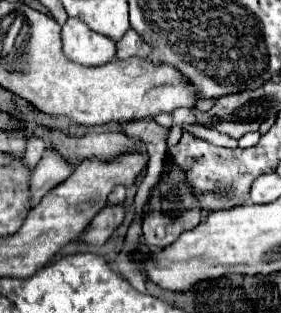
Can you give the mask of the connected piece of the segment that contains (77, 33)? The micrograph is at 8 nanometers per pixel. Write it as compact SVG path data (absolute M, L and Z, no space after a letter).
M69 17L63 25L63 53L79 65L103 65L115 59L115 41L91 31L81 19Z

